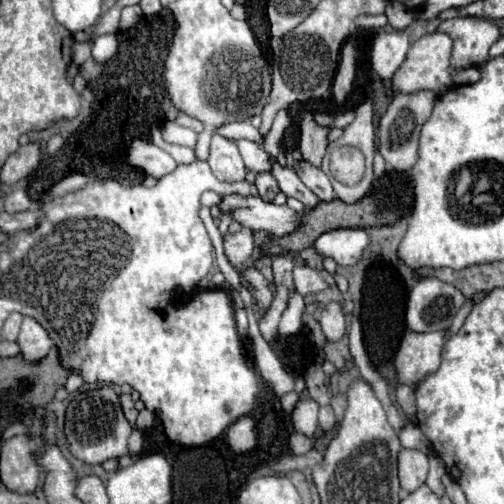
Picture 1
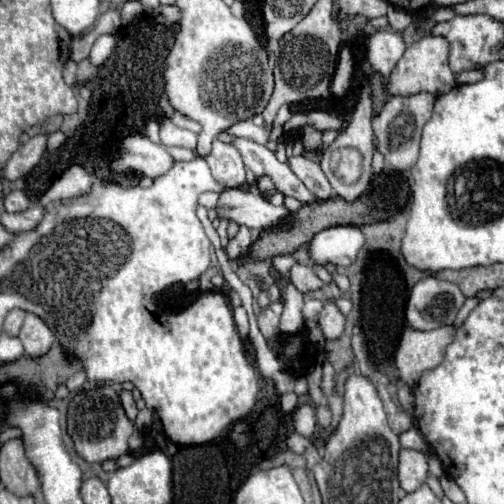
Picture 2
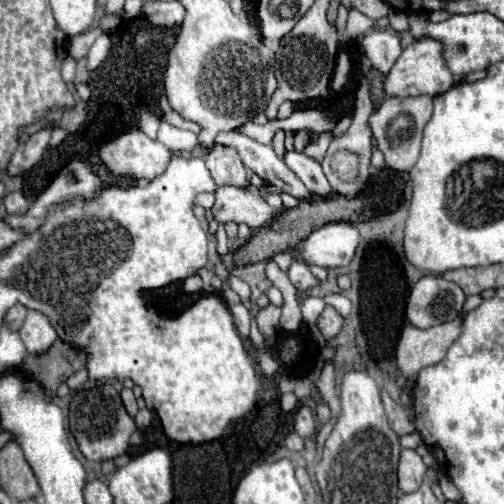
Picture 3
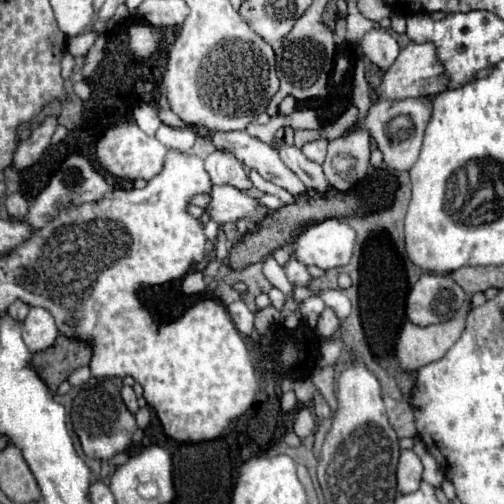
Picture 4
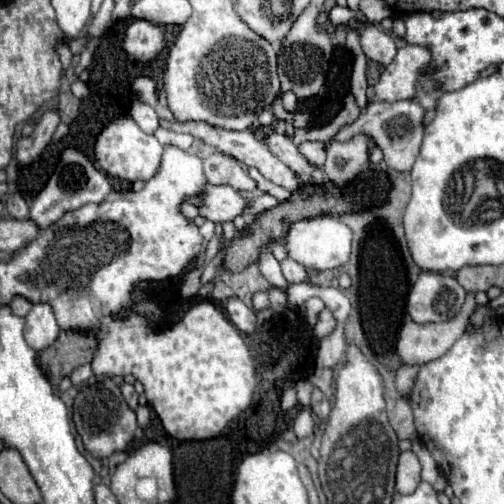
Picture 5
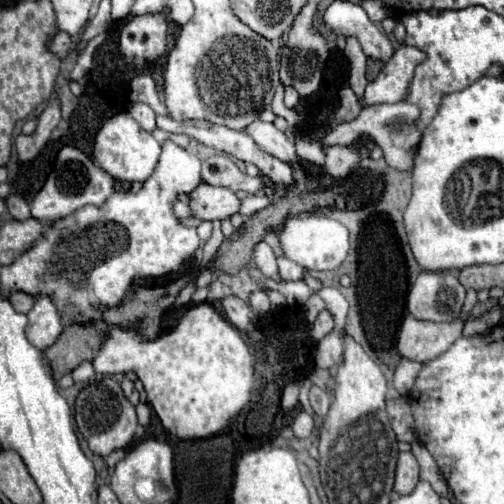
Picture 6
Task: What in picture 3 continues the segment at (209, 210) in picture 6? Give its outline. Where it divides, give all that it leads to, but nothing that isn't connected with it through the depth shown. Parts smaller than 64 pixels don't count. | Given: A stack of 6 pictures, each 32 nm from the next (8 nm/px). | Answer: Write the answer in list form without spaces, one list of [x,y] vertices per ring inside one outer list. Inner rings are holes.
[[[220,186],[216,188],[216,202],[212,206],[214,220],[222,222],[246,222],[250,228],[260,228],[276,216],[276,208],[268,206],[260,196],[250,194],[248,190],[234,188],[234,186]]]

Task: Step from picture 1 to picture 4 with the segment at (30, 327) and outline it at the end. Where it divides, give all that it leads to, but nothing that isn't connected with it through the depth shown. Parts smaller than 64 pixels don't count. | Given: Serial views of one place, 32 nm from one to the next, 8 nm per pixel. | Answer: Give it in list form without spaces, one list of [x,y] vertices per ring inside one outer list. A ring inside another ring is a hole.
[[[30,308],[30,314],[24,320],[22,336],[28,348],[32,348],[32,352],[50,348],[58,336],[58,328],[54,324],[52,314],[46,308]]]

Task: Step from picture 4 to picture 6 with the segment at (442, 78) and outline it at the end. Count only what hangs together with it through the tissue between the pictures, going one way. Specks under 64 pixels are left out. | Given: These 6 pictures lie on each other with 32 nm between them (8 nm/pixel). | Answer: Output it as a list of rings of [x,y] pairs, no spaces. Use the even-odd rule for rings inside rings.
[[[400,46],[384,64],[380,74],[366,84],[362,106],[376,106],[384,102],[400,102],[406,96],[408,84],[416,64],[424,60],[424,52],[412,46]]]

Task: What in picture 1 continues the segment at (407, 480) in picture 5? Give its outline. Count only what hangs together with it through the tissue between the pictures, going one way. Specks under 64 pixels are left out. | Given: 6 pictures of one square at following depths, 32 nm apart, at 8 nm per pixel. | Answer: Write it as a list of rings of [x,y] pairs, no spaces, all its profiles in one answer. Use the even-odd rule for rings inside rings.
[[[402,450],[398,456],[398,478],[406,492],[414,492],[428,476],[428,456],[420,450]]]

